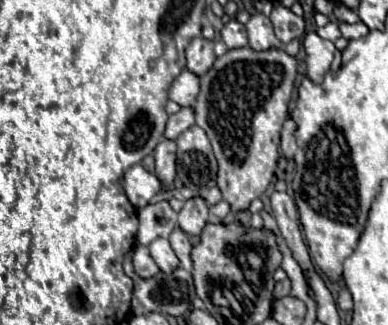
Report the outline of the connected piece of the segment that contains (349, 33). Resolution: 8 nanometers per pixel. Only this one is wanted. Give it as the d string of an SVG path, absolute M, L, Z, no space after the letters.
M339 22L339 30L343 34L343 38L347 40L353 40L353 38L361 38L369 32L369 28L363 24L363 22L357 22L357 24L347 24L347 22Z

